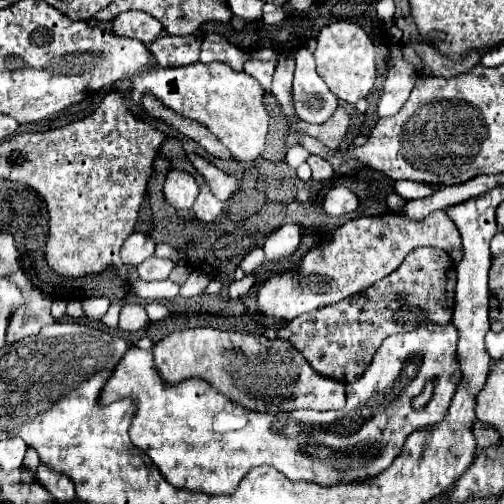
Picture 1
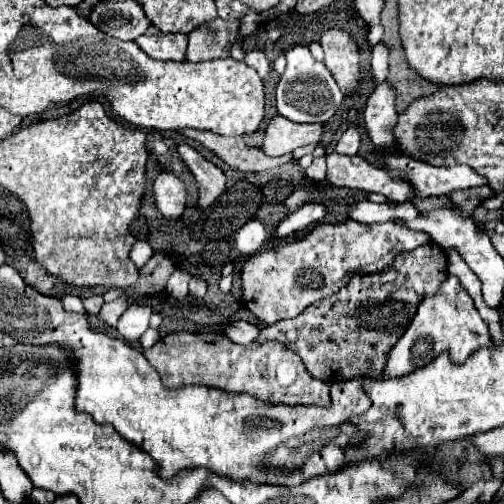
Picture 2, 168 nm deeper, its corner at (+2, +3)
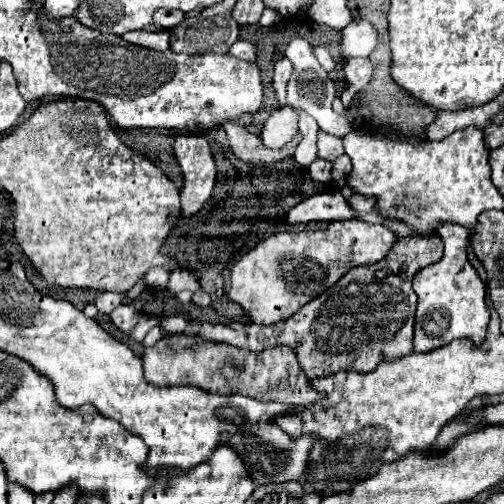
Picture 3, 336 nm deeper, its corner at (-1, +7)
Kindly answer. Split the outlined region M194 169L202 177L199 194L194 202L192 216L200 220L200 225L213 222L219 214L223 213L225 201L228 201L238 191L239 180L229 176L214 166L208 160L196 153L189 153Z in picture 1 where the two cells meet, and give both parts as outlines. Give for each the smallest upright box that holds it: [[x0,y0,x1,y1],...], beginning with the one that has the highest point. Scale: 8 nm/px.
[[188,153,239,203],[192,182,225,225]]

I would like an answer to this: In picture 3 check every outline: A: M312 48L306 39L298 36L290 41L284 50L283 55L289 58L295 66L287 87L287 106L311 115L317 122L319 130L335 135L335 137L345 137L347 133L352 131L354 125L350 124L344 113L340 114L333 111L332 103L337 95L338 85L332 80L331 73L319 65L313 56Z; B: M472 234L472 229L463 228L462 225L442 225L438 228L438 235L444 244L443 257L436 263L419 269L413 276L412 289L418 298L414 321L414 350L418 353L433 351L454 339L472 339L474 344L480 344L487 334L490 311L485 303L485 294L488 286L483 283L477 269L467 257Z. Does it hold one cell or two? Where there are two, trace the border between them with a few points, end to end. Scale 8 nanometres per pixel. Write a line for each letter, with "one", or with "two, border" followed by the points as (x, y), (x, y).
A: one
B: one

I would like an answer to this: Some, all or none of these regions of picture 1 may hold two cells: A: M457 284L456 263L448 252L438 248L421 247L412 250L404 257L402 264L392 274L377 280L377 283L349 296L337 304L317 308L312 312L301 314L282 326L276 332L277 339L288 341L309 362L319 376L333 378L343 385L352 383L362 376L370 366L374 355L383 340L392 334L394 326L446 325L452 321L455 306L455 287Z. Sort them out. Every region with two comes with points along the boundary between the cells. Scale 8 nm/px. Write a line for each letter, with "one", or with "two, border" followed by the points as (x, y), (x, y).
A: one

